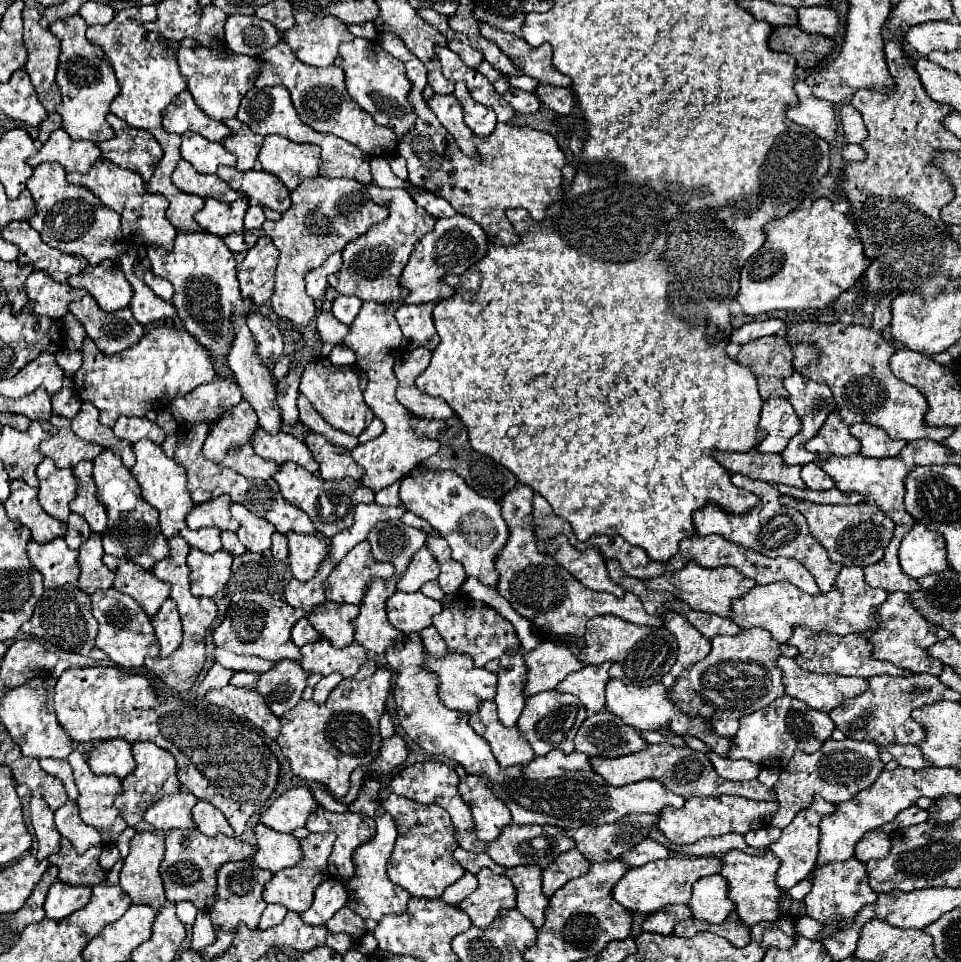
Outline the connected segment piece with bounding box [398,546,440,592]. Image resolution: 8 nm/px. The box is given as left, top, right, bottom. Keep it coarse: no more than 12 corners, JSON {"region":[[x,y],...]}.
{"region":[[428,546],[412,558],[400,592],[416,592],[428,580],[436,580],[440,564]]}

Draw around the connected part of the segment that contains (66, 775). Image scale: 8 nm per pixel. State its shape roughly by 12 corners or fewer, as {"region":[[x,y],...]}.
{"region":[[44,758],[42,768],[64,782],[68,798],[76,802],[78,790],[66,760]]}

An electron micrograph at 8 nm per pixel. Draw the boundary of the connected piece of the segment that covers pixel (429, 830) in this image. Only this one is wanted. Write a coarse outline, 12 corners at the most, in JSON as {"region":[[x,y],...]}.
{"region":[[380,790],[398,838],[388,878],[440,898],[462,878],[448,812]]}

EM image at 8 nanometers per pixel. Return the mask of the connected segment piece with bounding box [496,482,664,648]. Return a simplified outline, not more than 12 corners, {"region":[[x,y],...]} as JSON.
{"region":[[532,488],[502,498],[510,528],[498,594],[548,636],[584,648],[586,622],[614,614],[662,626],[636,594],[592,592],[540,554]]}

